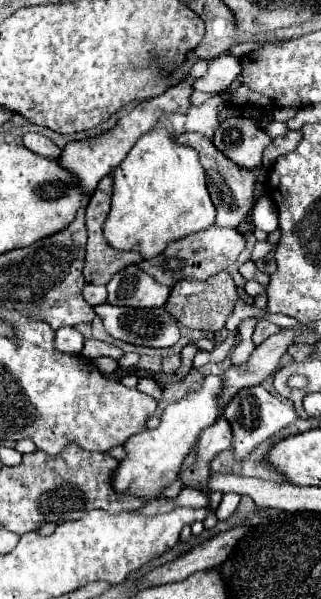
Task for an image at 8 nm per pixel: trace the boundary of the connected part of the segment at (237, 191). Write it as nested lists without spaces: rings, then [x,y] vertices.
[[[182,133],[178,137],[178,143],[182,145],[190,145],[198,151],[200,155],[200,163],[206,169],[206,185],[208,185],[208,193],[212,197],[212,203],[216,207],[216,225],[218,227],[238,227],[250,213],[252,203],[254,203],[254,183],[256,177],[260,173],[262,167],[256,169],[244,169],[240,165],[236,165],[234,161],[230,161],[228,157],[224,157],[212,143],[212,139],[200,135],[200,133]]]

